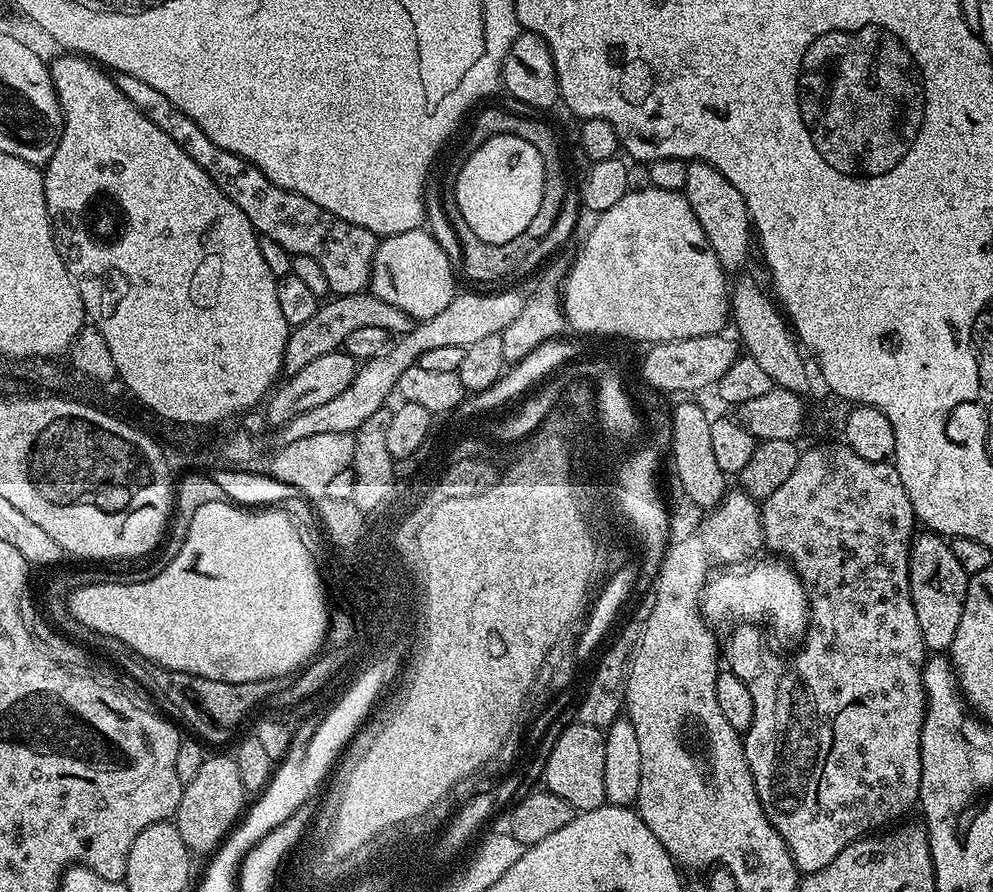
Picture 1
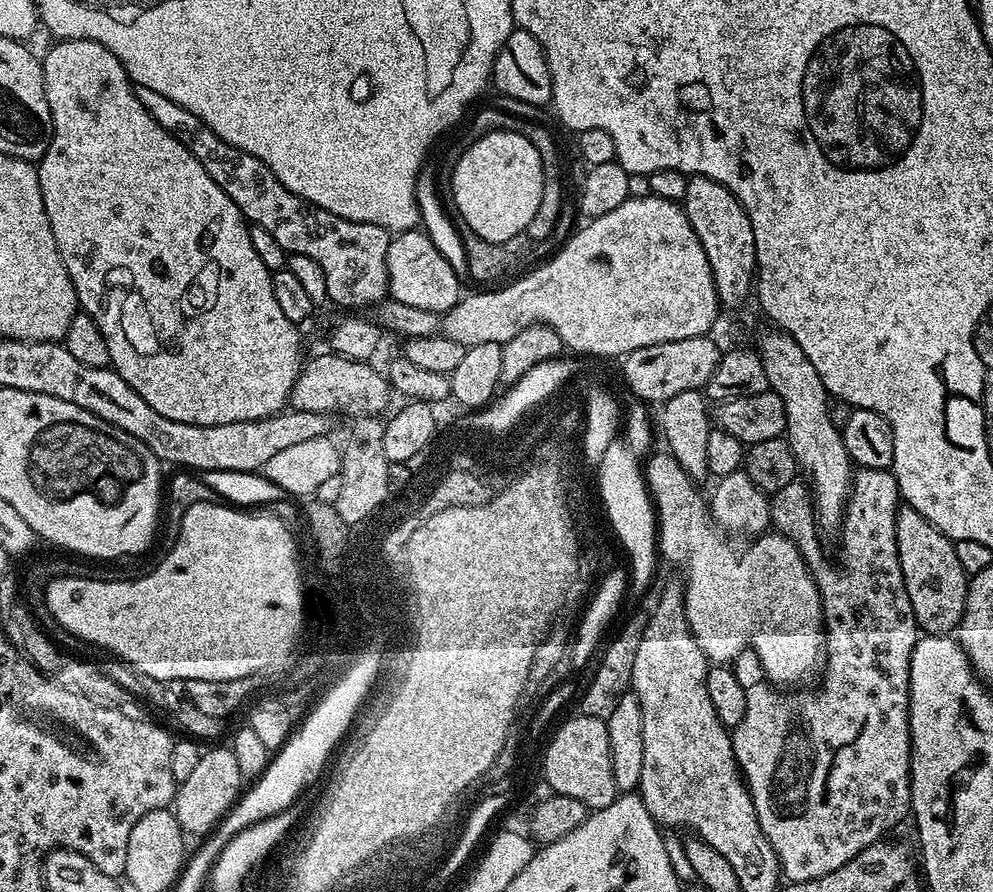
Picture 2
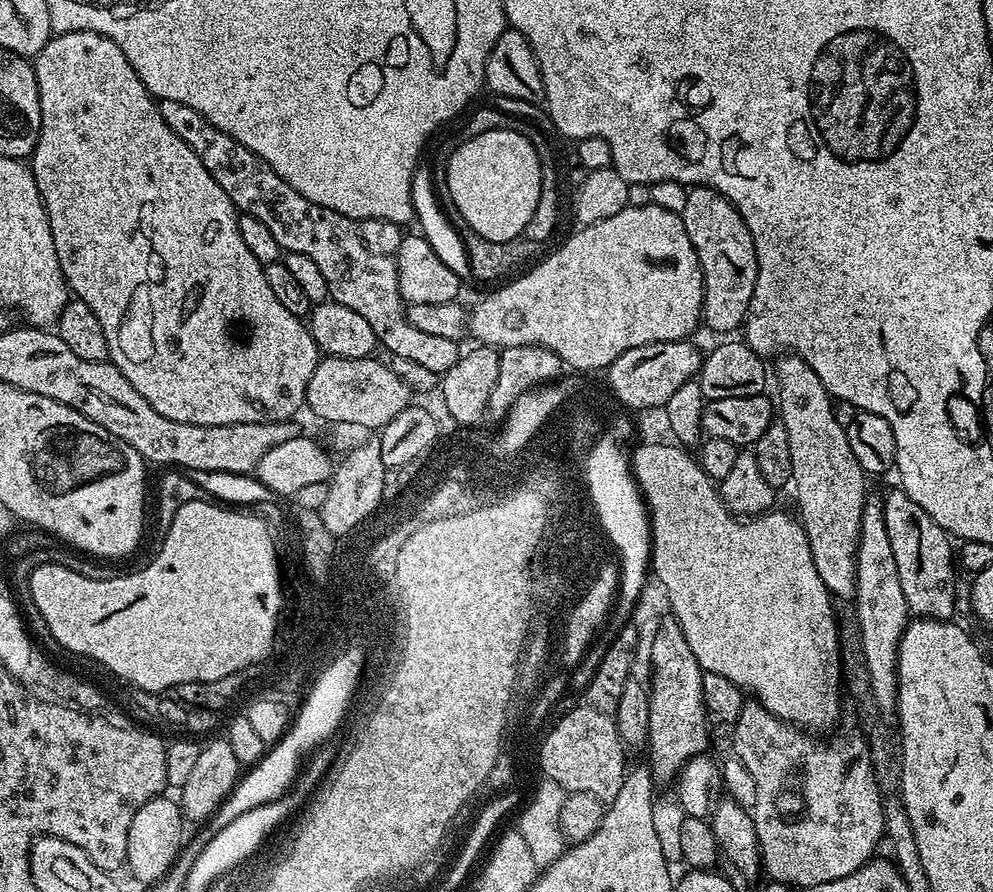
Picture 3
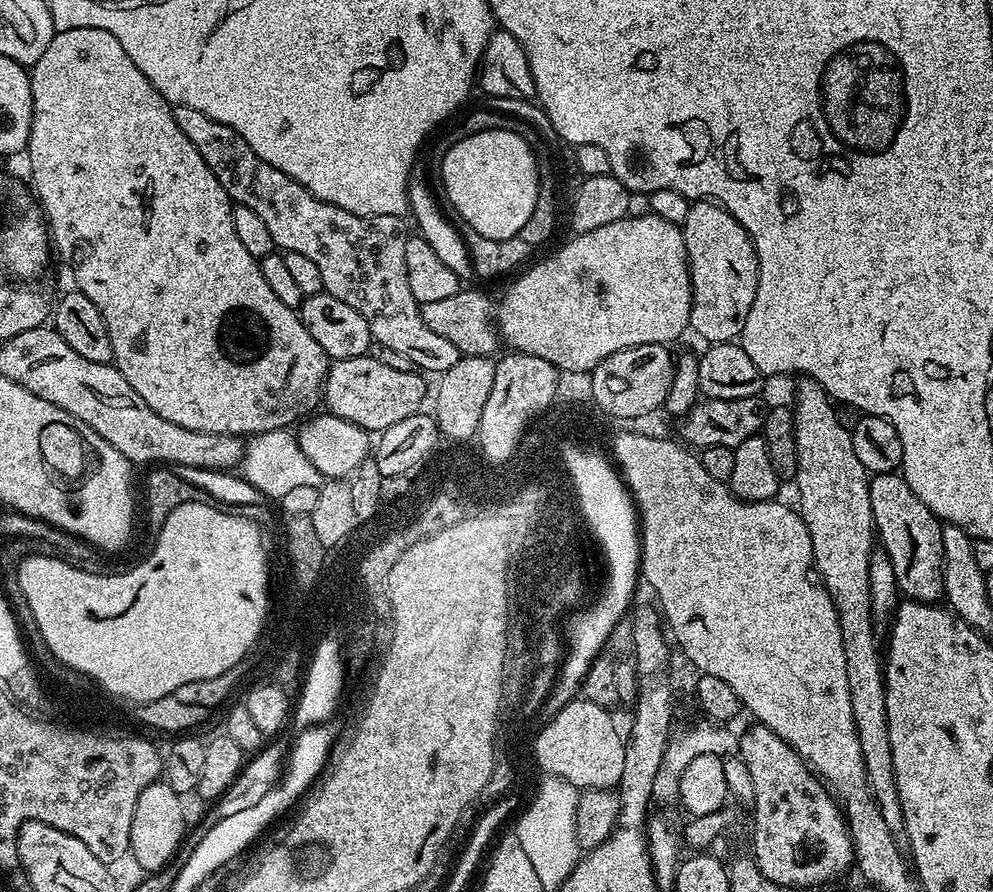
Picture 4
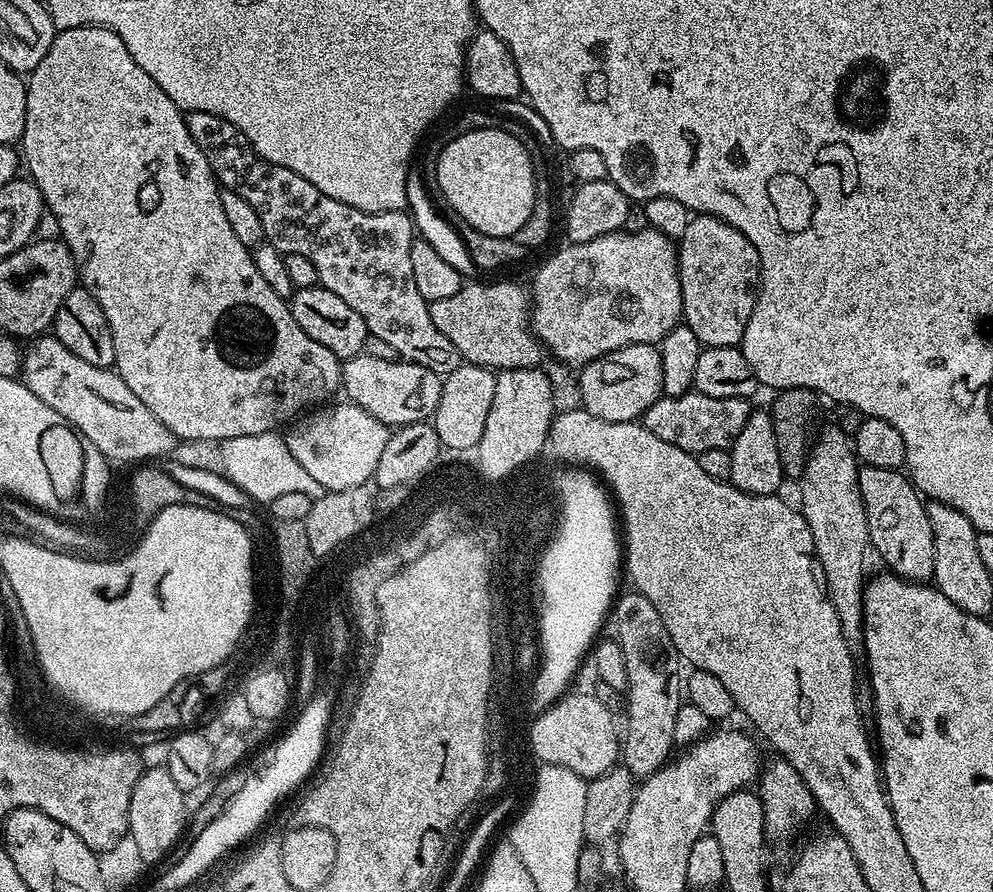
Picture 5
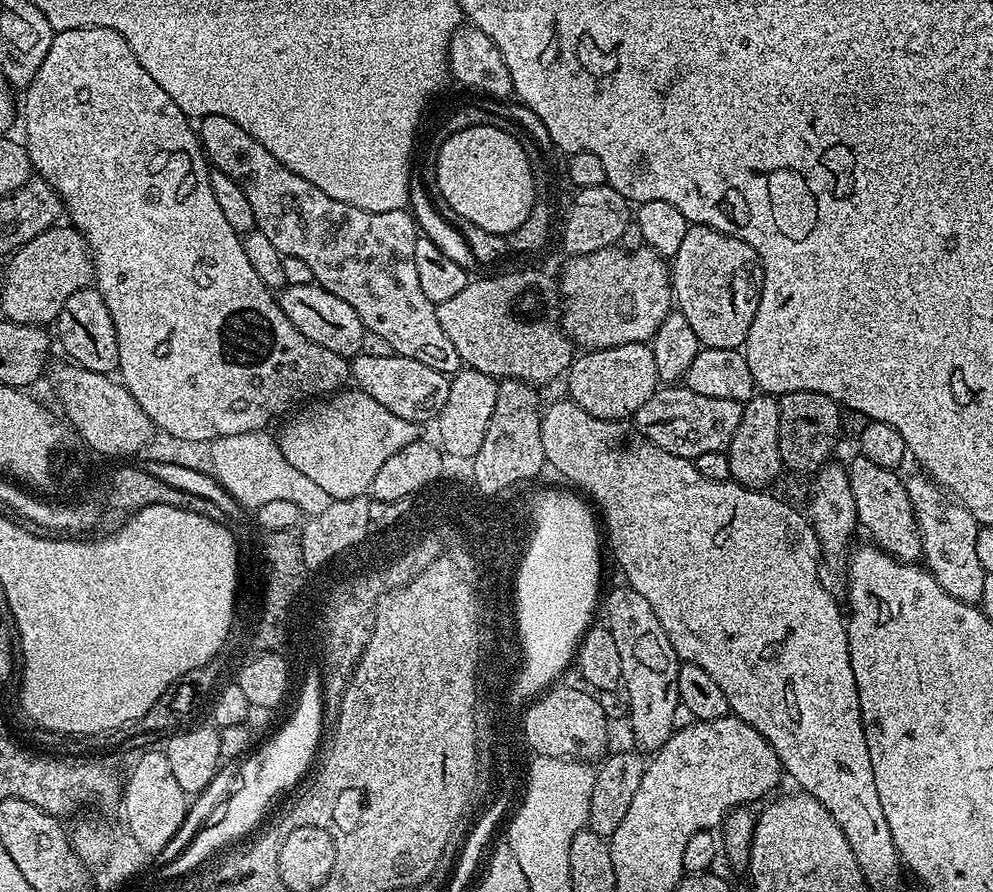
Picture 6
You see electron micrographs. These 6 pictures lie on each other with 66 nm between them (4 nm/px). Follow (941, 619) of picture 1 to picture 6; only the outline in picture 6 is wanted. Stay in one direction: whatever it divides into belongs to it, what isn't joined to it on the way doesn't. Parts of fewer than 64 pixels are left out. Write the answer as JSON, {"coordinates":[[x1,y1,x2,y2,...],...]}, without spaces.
{"coordinates":[[856,454,853,455,852,461,847,461,848,477,850,478,850,494,854,498,854,506,856,507,856,519,861,529,868,528,868,532,873,541,879,547,883,548,891,556,897,560,906,560,916,562,921,559,924,547,922,546,922,538,920,537,920,527,916,524,916,515,912,509,910,502,910,494,906,490,904,480,899,471,883,468,882,466,874,466,874,462,870,462,870,458]]}

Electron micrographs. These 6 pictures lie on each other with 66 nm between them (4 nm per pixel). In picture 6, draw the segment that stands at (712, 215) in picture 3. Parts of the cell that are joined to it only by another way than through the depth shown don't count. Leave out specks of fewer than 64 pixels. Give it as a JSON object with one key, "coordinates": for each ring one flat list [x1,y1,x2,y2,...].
{"coordinates":[[694,224,686,230,686,238,678,245,678,254,670,258,670,283,675,307,684,315,686,322,698,334,701,345,706,348,739,349,746,334,750,334,750,322,760,301,760,259,758,254,746,242,733,236,722,234,710,226]]}

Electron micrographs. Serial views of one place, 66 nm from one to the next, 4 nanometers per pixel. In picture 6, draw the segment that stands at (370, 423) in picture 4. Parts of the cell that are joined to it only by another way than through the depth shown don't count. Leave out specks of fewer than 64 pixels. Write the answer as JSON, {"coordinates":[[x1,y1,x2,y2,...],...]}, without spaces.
{"coordinates":[[357,354,350,360,350,376,355,387,359,391,370,394,374,402,380,402,382,406,390,410,390,414,398,414,398,418,406,418,413,422,420,420,435,421,443,407,446,406,449,377,445,373,434,370,430,366,425,366,422,362,414,362,414,358,393,355,390,357,368,357]]}

